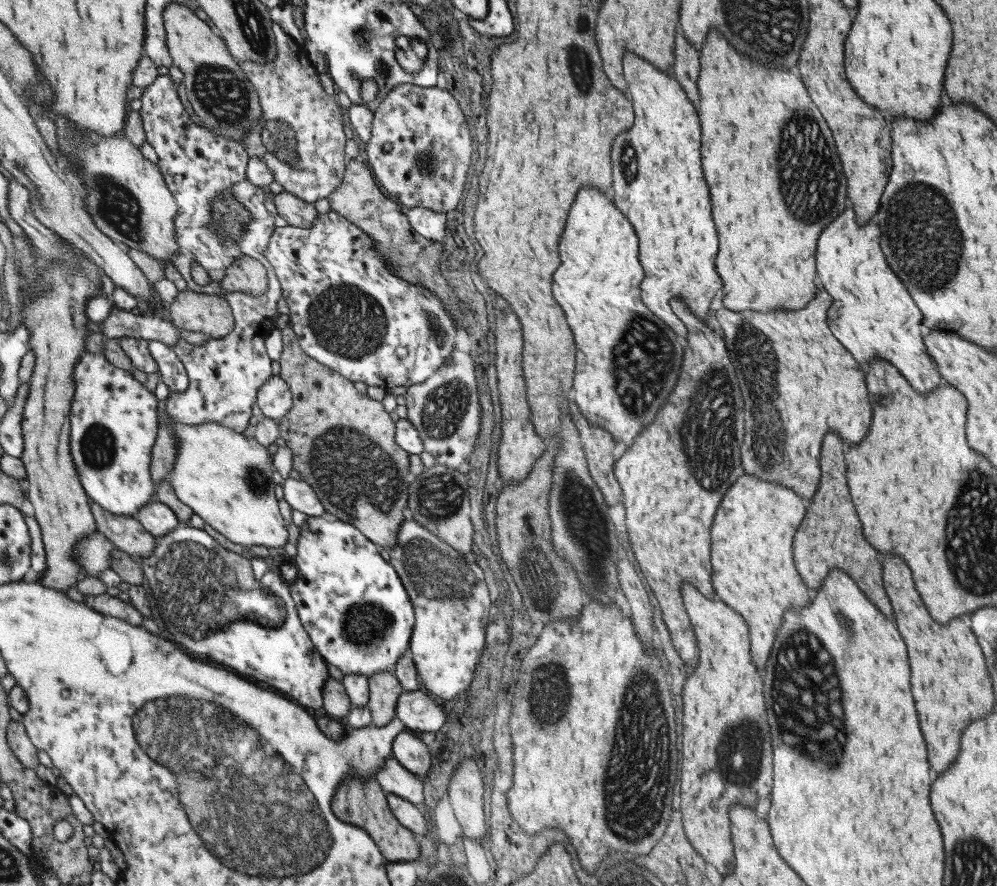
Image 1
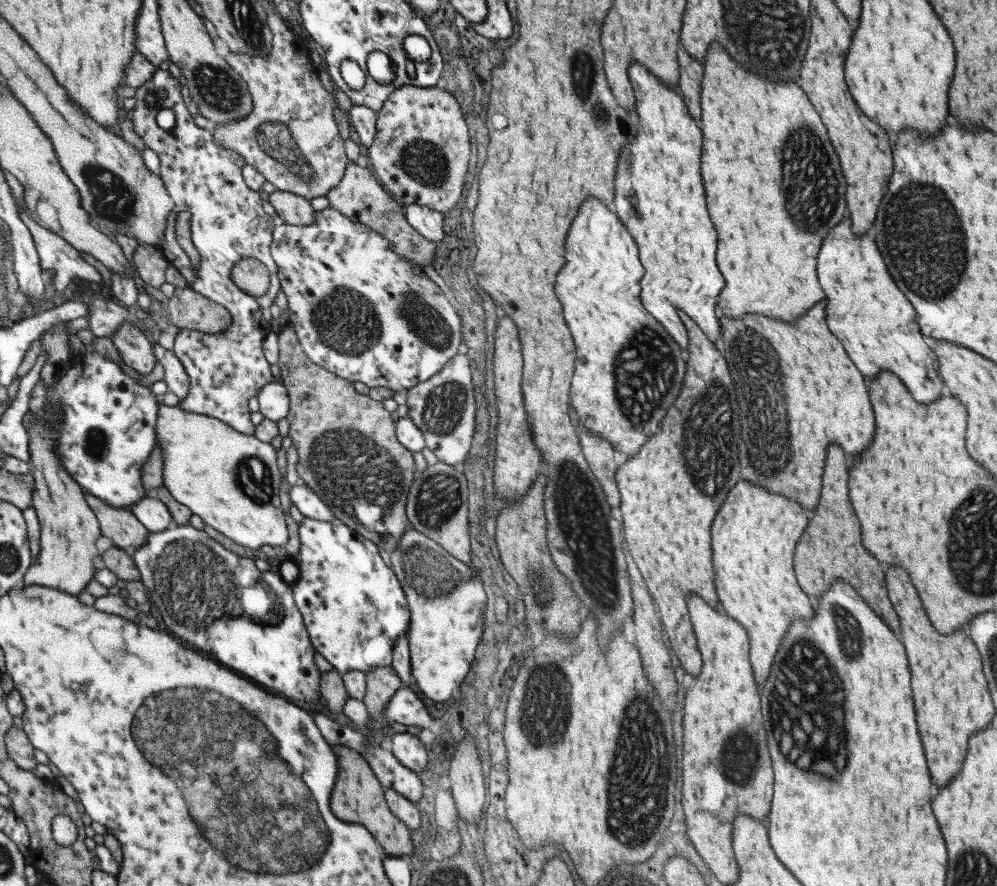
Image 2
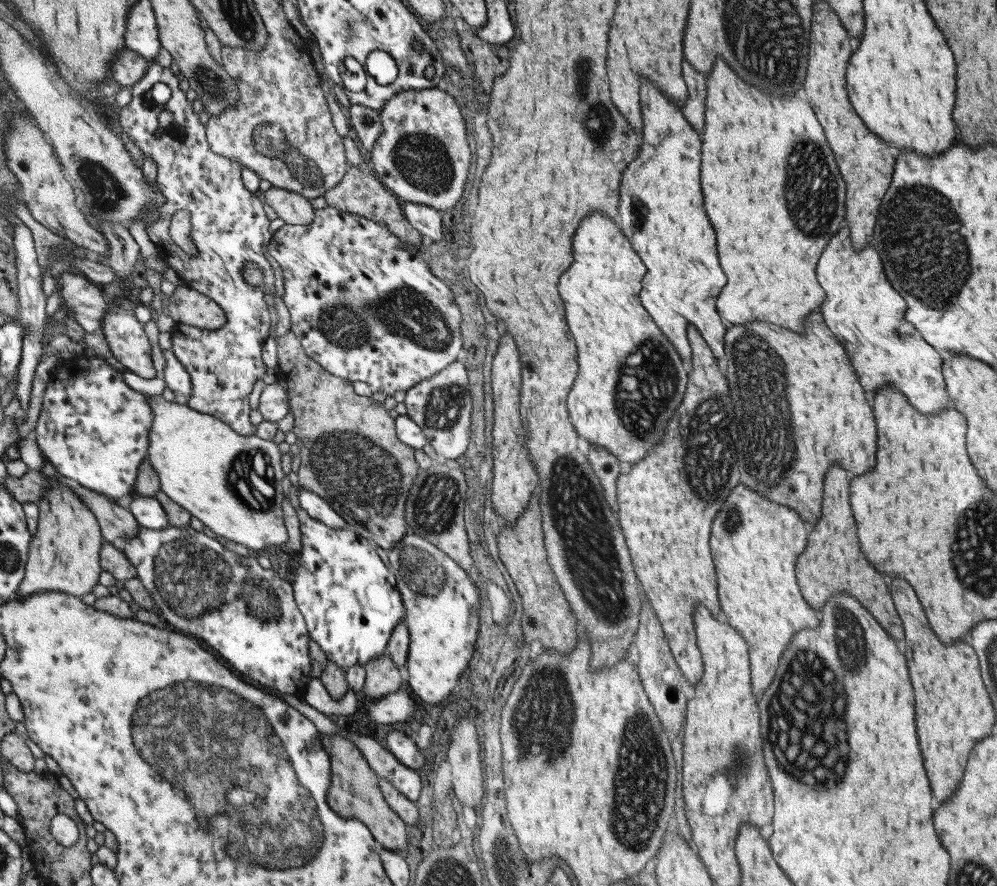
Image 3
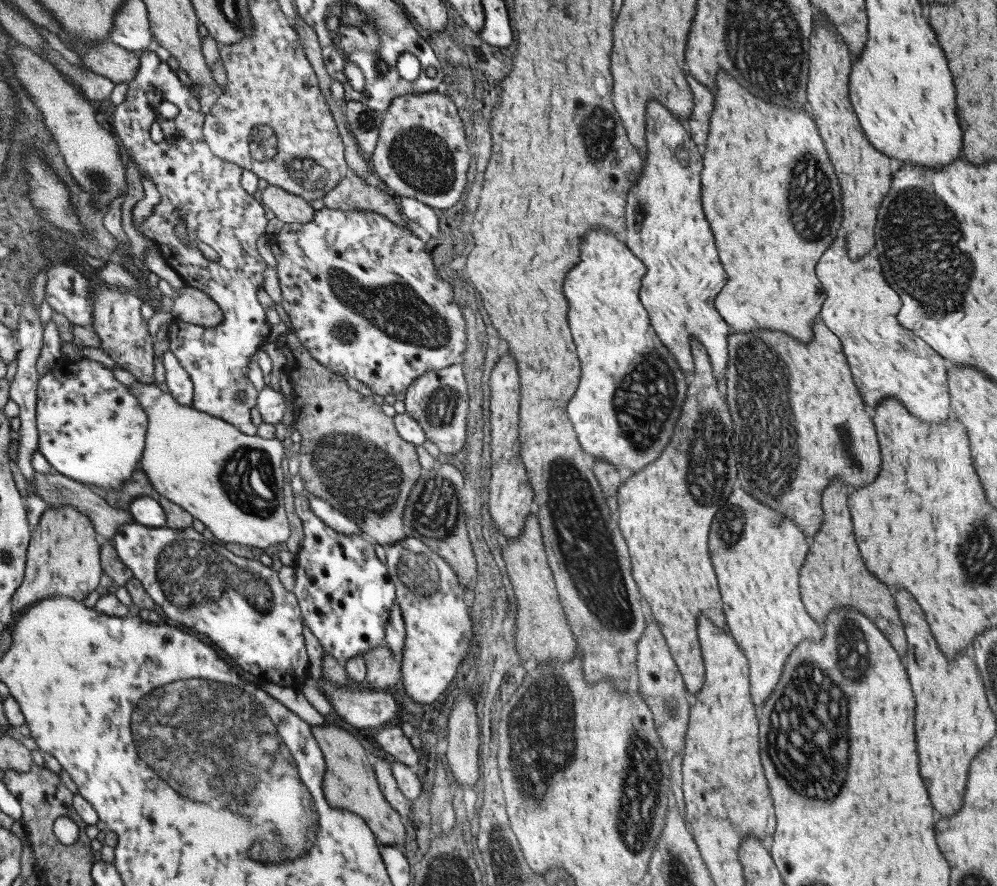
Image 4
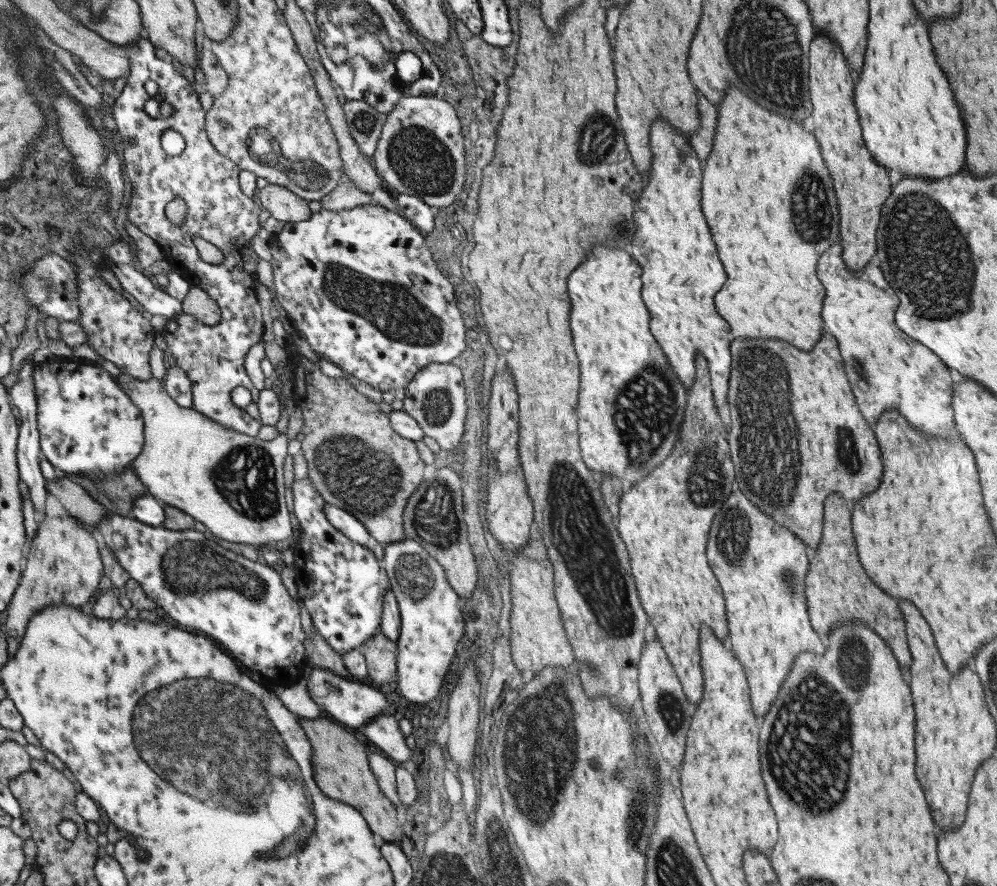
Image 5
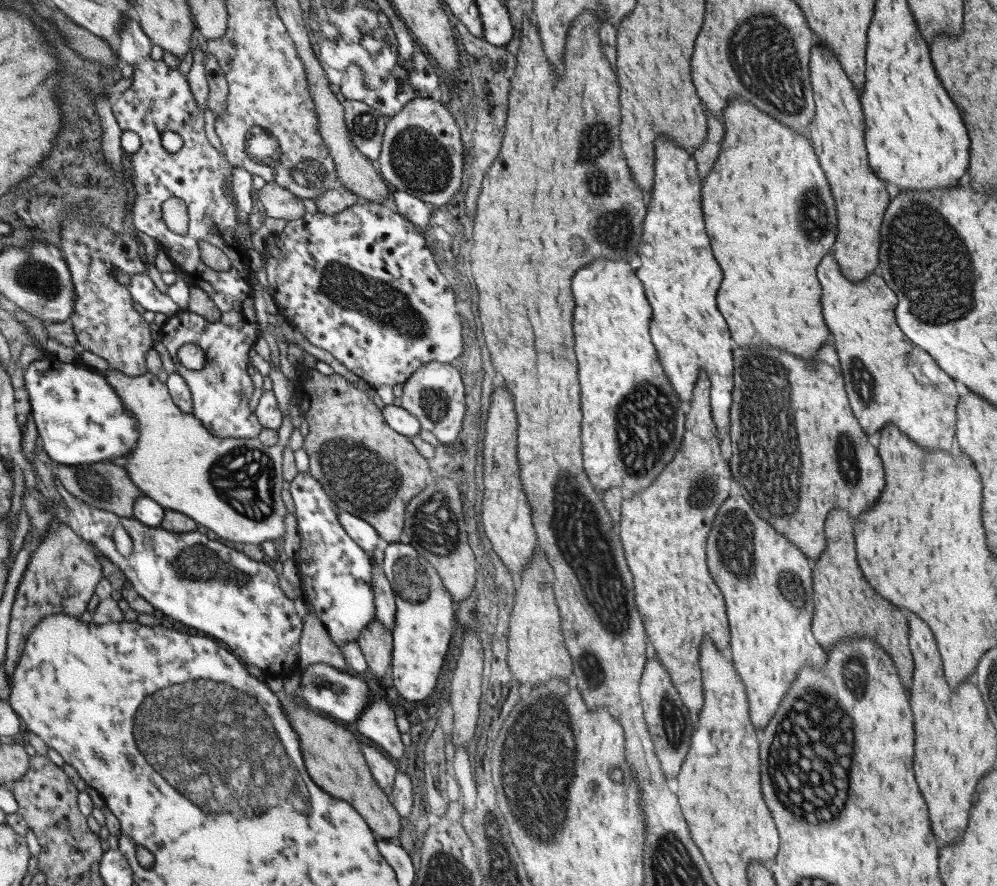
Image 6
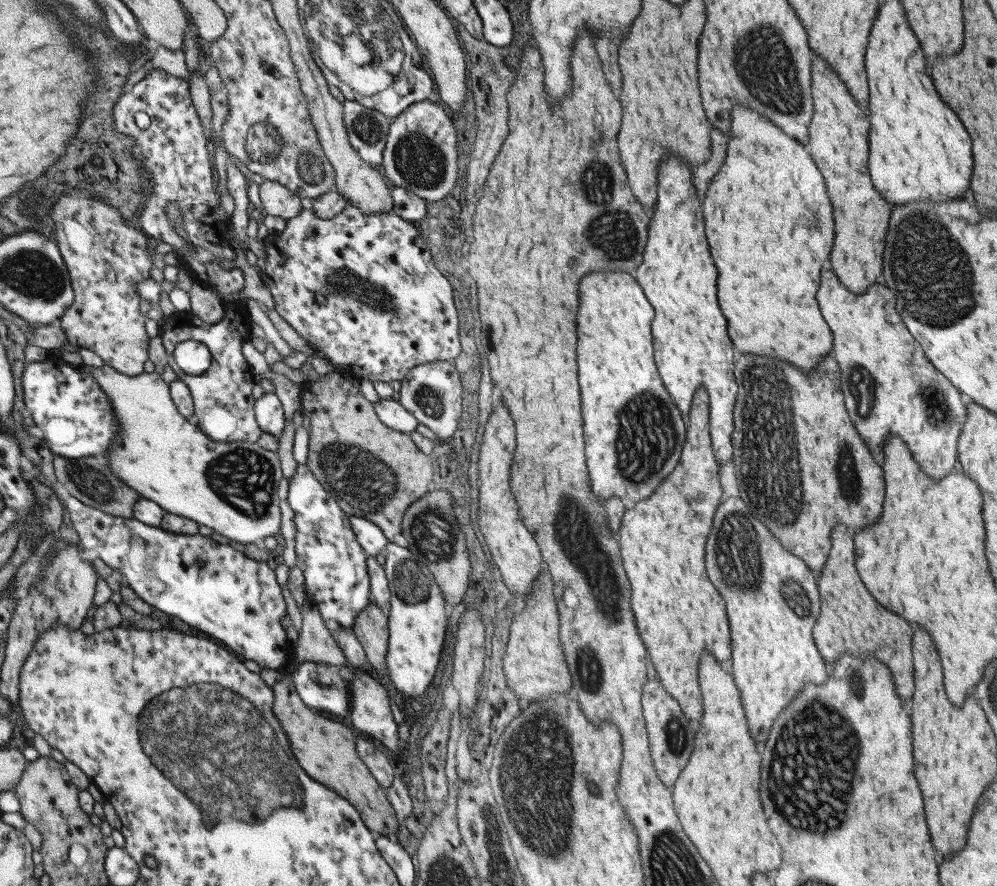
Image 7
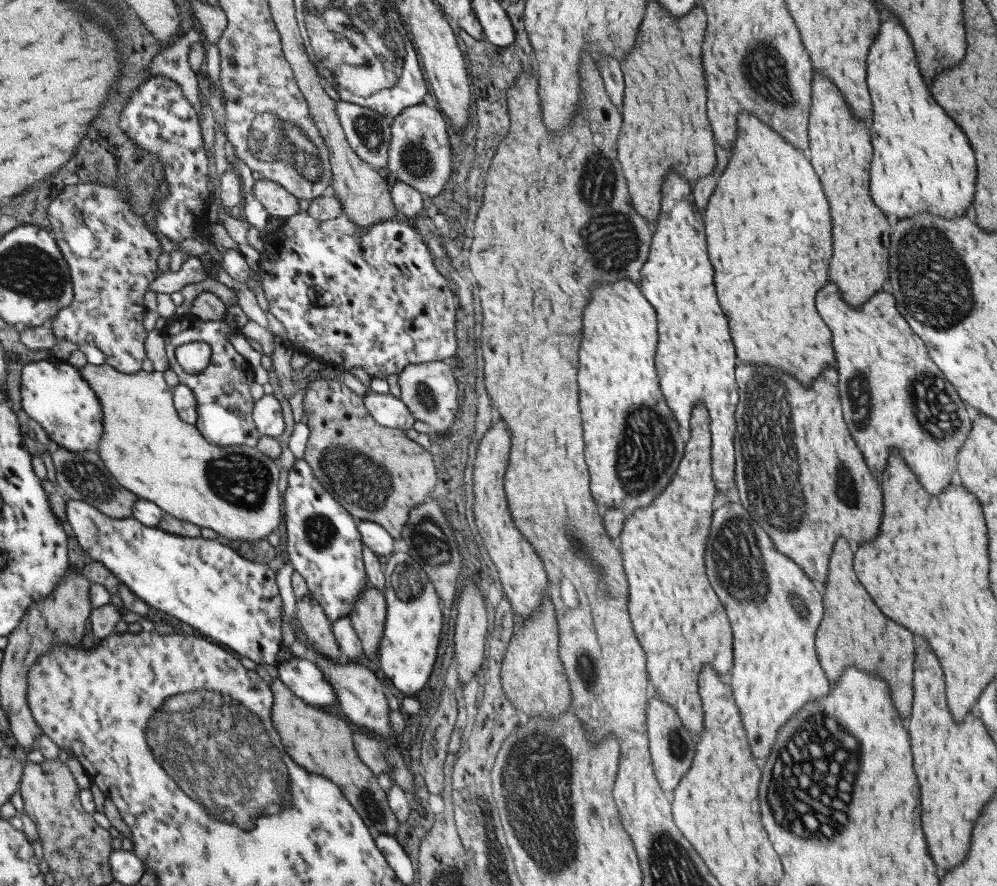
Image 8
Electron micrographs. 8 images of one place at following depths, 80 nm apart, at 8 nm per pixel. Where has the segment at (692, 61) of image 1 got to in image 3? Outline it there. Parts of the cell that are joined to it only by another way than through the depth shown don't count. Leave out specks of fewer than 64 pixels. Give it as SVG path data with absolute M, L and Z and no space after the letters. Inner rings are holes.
M682 58L681 76L687 87L687 98L682 108L682 115L690 127L701 134L703 132L703 104L705 104L705 78L700 72L695 72L693 67Z

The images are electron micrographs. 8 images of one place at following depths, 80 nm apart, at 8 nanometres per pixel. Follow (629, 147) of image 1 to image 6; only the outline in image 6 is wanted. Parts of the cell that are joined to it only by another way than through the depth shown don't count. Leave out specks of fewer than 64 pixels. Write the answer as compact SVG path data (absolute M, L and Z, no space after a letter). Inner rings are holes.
M658 136L654 140L654 183L652 191L646 197L646 213L642 220L641 240L636 248L634 263L635 276L641 281L645 298L652 308L649 322L651 342L655 346L661 368L673 386L677 398L687 404L690 400L694 382L699 371L705 372L710 382L709 400L712 421L717 426L717 438L721 440L727 434L729 426L729 406L731 406L731 352L735 348L729 338L727 324L715 308L715 290L721 282L721 270L711 256L709 240L703 232L703 218L699 208L699 176L693 157L684 148L677 146L667 136Z

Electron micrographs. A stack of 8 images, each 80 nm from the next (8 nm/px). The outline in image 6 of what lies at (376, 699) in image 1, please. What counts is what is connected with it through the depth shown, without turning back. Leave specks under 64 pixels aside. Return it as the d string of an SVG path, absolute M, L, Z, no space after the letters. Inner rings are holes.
M377 617L369 621L356 638L366 667L376 678L383 678L391 666L392 636Z

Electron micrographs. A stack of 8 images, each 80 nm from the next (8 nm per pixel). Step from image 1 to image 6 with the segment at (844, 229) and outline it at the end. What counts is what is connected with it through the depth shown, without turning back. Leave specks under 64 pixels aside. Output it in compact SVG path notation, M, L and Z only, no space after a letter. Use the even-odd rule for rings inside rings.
M829 254L817 266L817 278L821 284L821 312L829 334L833 336L833 348L839 356L841 376L851 412L857 418L861 430L869 436L879 432L886 424L895 424L899 432L909 436L909 440L917 446L925 450L949 452L955 434L957 390L953 385L954 380L937 366L928 352L907 339L897 326L894 317L895 293L887 288L877 271L874 272L875 274L870 272L861 282L849 284L847 280L843 280L835 260Z

